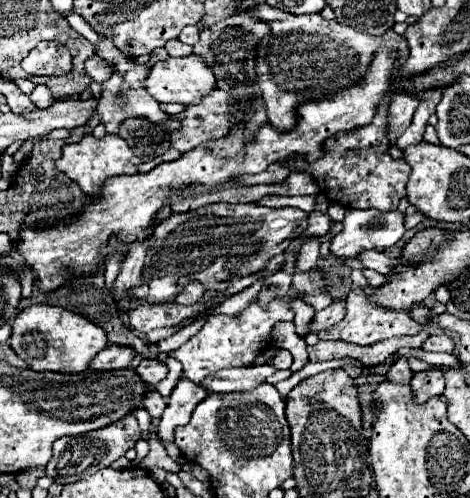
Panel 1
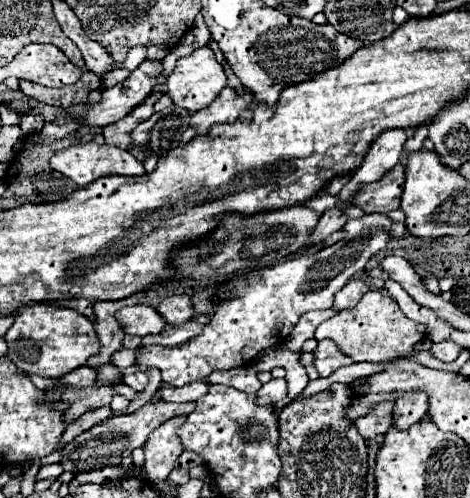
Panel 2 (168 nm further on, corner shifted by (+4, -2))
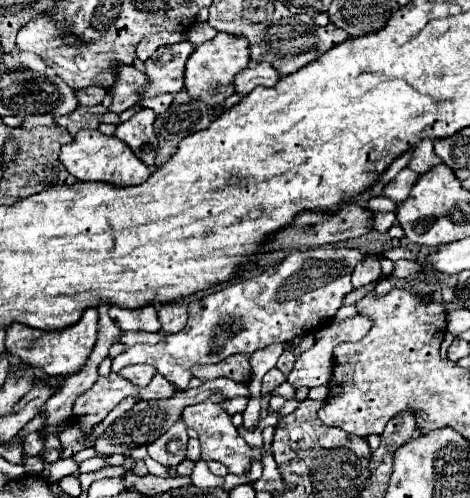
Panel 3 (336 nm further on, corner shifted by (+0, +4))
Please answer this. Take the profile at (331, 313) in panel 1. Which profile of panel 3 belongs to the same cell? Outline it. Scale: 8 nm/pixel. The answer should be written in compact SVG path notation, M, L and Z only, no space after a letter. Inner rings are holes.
M366 255L366 259L354 269L352 273L352 287L354 289L360 289L360 287L366 287L374 281L378 281L382 277L382 271L380 271L380 261L378 257L374 255Z

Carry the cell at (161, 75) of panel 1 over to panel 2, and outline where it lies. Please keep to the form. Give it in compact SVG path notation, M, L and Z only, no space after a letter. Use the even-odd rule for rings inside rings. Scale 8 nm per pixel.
M198 47L192 55L178 59L174 71L166 79L166 87L168 87L166 93L174 99L178 107L184 107L194 113L194 111L208 107L208 103L216 99L222 87L226 87L226 73L224 73L224 67L216 61L210 47Z

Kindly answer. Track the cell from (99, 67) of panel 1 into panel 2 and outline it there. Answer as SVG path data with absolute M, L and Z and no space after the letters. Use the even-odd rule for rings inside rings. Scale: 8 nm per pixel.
M134 47L134 49L128 53L128 57L126 57L126 61L124 61L124 67L130 69L130 71L134 71L134 67L146 59L146 55L148 55L148 53L146 53L146 47Z

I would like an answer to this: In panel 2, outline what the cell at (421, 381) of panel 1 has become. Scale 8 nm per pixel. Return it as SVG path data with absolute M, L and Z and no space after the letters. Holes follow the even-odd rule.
M412 391L410 395L402 395L392 409L392 423L400 431L410 429L426 415L428 409L426 405L428 405L428 397L422 391Z

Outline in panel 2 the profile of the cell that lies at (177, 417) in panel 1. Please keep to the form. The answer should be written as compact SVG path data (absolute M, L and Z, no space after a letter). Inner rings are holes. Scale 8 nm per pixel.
M184 417L168 419L160 427L156 427L152 431L152 435L148 437L148 441L144 445L144 455L146 455L144 469L146 469L150 481L166 479L170 475L170 471L174 469L174 463L182 453L182 441L176 433L176 429L182 425L182 421L184 421Z

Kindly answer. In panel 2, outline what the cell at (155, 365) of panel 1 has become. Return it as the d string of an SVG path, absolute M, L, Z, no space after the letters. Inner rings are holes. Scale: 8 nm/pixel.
M132 365L132 375L126 375L126 369L122 369L122 383L132 387L134 391L142 391L148 385L148 377L144 371L140 371L138 367Z

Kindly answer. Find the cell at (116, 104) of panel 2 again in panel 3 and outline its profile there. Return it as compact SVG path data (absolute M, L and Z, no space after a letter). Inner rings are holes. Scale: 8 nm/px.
M182 41L176 45L164 45L156 49L144 61L144 73L148 77L148 85L144 87L142 93L138 93L138 105L150 97L182 91L184 65L192 51L194 51L194 45L190 41Z

